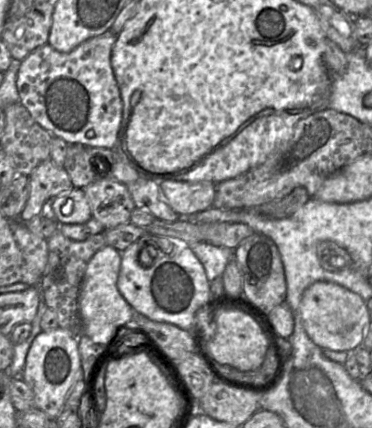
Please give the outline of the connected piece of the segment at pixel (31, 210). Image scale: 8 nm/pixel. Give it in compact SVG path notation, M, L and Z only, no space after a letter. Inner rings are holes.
M51 159L41 162L28 177L29 197L19 216L23 223L38 215L47 201L73 188L64 167L55 165Z

